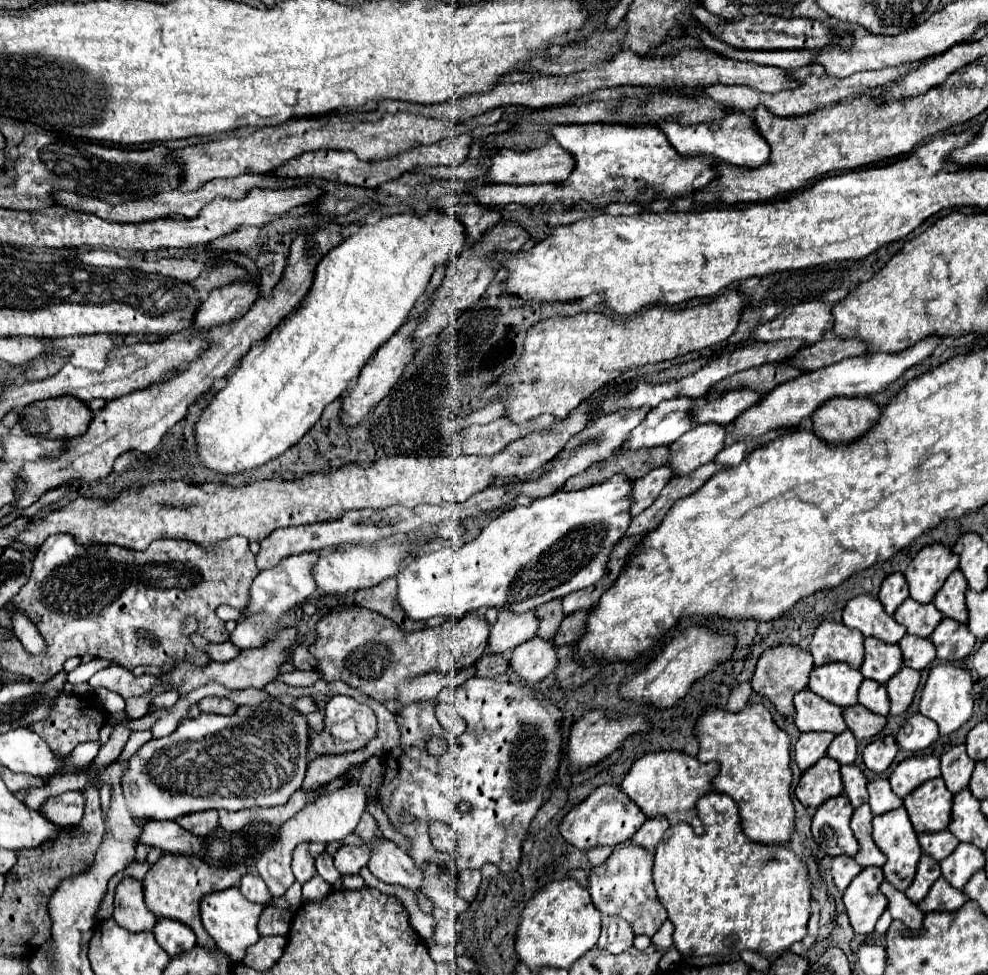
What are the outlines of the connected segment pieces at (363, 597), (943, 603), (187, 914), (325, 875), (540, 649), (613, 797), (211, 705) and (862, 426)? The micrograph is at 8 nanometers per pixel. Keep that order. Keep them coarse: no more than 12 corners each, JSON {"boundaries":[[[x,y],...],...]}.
{"boundaries":[[[396,579],[356,591],[354,603],[392,619],[402,631],[418,631],[396,601]],[[950,573],[934,603],[944,617],[968,621],[968,581]],[[164,853],[146,873],[144,903],[178,919],[196,945],[216,951],[202,927],[200,901],[234,887],[258,859],[214,867]],[[328,853],[316,859],[316,871],[322,879],[334,885],[340,873]],[[532,639],[510,655],[510,671],[526,685],[558,663],[552,641]],[[600,785],[560,823],[588,851],[628,841],[646,821],[618,785]],[[204,697],[204,713],[232,715],[238,705],[226,697]],[[834,397],[812,417],[826,445],[850,445],[880,419],[868,397]]]}

